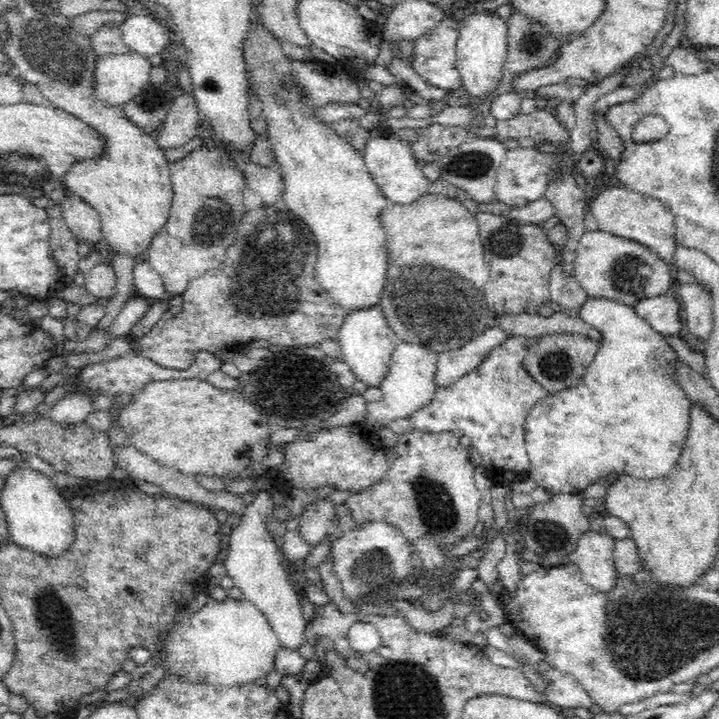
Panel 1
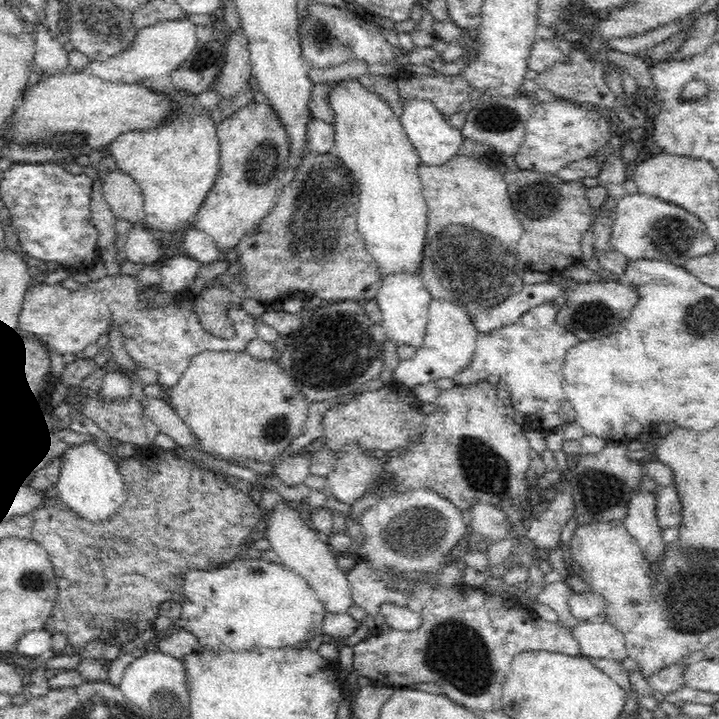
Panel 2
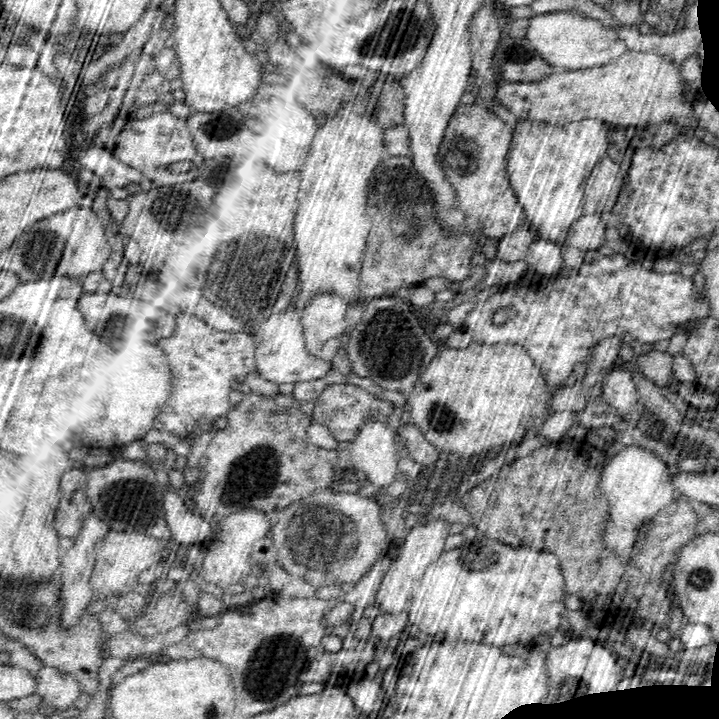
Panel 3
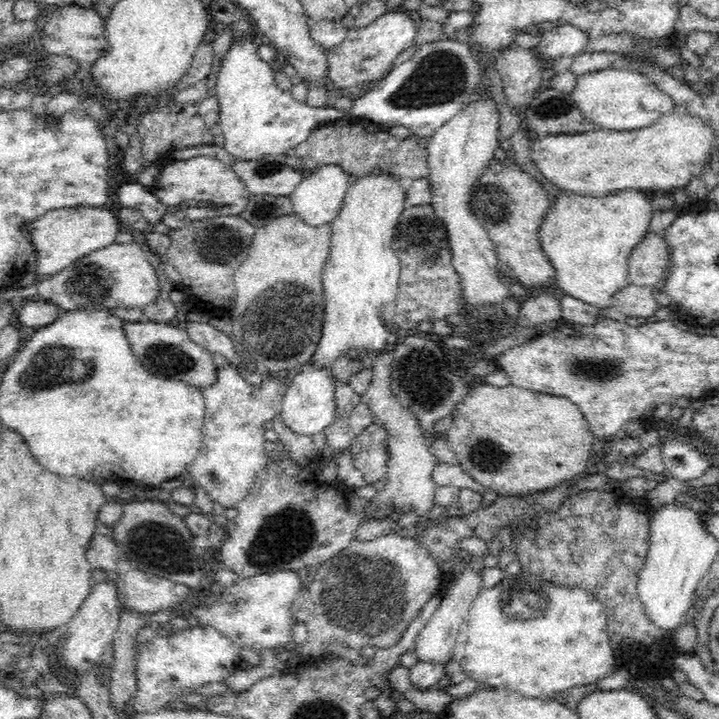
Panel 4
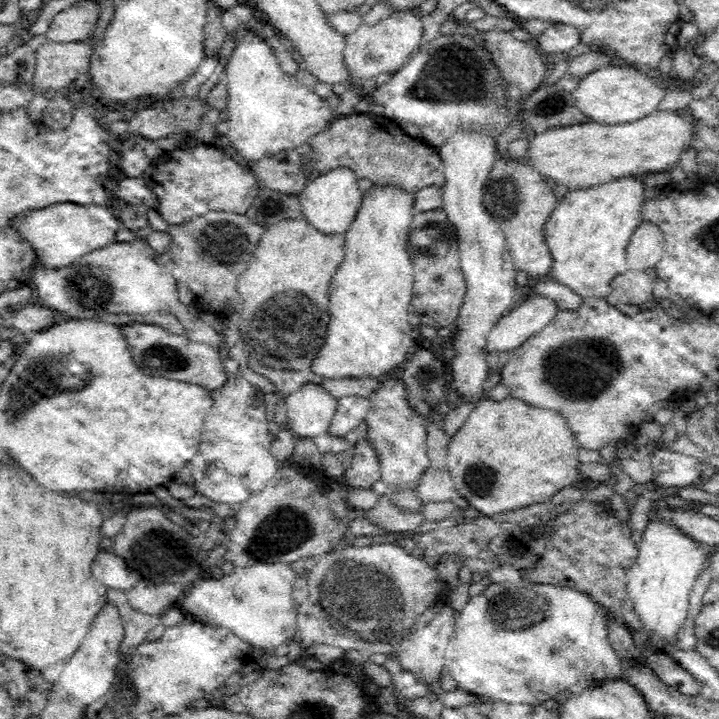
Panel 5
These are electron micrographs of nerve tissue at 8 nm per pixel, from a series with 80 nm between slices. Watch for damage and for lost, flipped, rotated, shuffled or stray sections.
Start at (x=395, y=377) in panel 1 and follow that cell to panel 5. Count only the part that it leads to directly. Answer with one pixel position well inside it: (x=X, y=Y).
(x=310, y=408)

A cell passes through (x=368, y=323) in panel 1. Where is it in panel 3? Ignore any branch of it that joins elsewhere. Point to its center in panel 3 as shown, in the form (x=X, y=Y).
(x=324, y=316)

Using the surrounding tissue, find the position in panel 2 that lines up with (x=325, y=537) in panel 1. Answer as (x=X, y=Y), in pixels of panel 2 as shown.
(x=363, y=502)

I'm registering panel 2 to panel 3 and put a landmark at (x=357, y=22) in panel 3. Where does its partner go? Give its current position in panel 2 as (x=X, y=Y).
(x=358, y=23)

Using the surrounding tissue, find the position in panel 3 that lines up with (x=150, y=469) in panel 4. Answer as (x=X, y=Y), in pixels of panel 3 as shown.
(x=114, y=431)

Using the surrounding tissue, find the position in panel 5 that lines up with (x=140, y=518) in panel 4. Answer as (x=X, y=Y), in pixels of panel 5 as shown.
(x=141, y=524)

